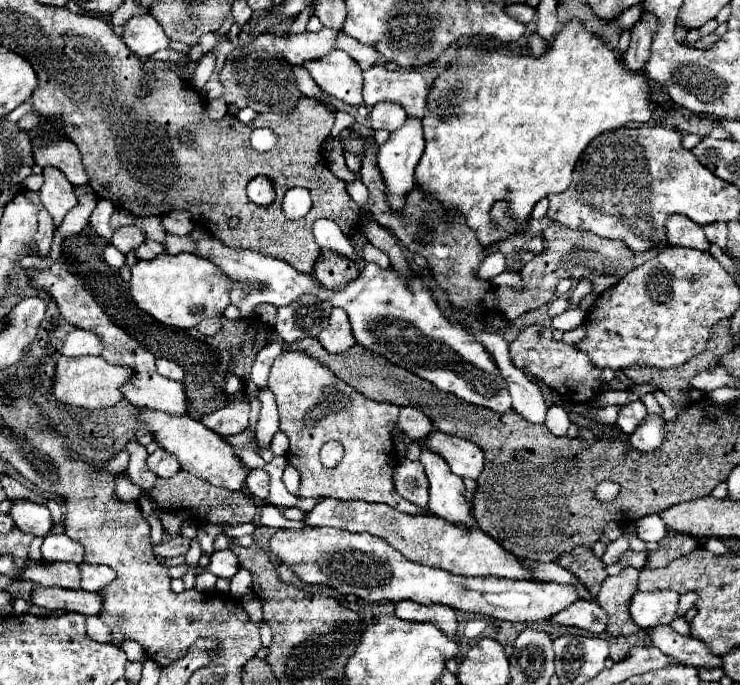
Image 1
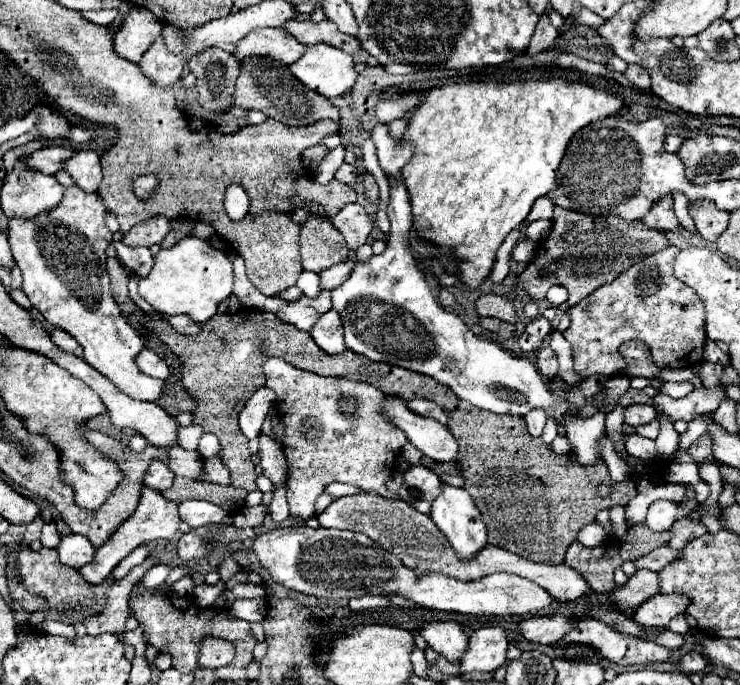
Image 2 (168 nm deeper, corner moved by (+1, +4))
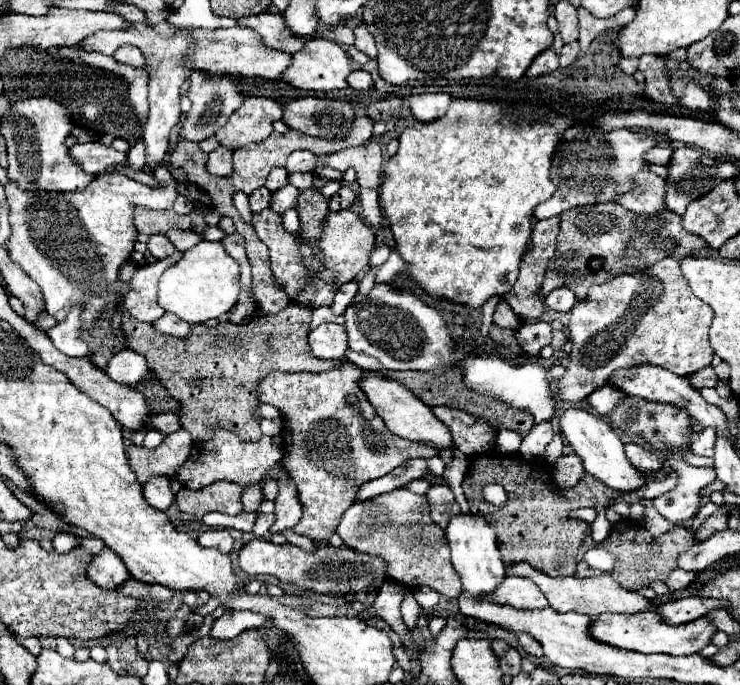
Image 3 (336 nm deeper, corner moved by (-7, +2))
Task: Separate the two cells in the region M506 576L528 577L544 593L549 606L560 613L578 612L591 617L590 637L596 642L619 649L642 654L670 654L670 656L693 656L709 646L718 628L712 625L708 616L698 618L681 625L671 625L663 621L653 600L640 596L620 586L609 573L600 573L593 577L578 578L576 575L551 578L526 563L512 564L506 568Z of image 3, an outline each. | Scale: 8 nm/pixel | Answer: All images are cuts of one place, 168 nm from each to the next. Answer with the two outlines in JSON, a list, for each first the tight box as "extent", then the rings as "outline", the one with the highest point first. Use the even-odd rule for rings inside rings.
[{"extent":[505,563,657,619],"outline":[[[526,563],[507,566],[505,572],[506,576],[528,577],[534,581],[542,593],[544,593],[549,606],[556,612],[578,612],[578,614],[584,614],[594,619],[599,614],[606,612],[633,615],[639,614],[639,612],[657,611],[657,605],[652,603],[653,600],[640,596],[637,591],[623,588],[609,573],[600,573],[599,575],[586,578],[578,578],[576,575],[551,578],[547,574],[543,574],[541,570],[536,570],[536,568]]]},{"extent":[589,611,718,656],"outline":[[[658,611],[639,612],[633,615],[606,612],[591,619],[589,630],[591,638],[608,646],[642,654],[661,653],[670,656],[699,654],[703,648],[710,645],[716,632],[718,628],[712,625],[712,620],[708,616],[681,625],[671,625],[663,621]]]}]

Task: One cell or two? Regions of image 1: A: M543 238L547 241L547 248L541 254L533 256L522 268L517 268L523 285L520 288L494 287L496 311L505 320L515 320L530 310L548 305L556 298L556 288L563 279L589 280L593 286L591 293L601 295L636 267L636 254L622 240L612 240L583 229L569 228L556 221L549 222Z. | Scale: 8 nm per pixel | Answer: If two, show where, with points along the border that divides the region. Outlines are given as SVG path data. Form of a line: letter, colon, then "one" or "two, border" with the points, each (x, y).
A: one

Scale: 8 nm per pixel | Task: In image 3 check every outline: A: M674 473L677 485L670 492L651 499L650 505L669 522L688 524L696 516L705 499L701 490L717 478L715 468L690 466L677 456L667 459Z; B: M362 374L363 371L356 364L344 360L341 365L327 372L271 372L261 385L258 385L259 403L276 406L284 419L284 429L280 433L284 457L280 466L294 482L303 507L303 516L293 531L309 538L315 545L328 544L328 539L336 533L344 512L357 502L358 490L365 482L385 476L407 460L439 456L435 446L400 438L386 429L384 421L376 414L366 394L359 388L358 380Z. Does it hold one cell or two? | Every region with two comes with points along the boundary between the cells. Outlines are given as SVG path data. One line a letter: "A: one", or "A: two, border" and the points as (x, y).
A: one
B: one

